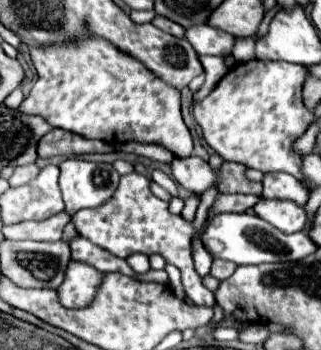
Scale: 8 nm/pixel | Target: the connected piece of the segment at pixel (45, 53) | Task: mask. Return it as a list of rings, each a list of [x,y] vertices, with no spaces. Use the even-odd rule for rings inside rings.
[[[87,37],[77,45],[33,47],[31,59],[39,79],[29,97],[19,105],[19,111],[41,115],[53,127],[87,139],[101,139],[105,143],[155,143],[179,159],[193,153],[193,139],[181,117],[179,91],[151,77],[141,63],[135,63],[105,39]]]

